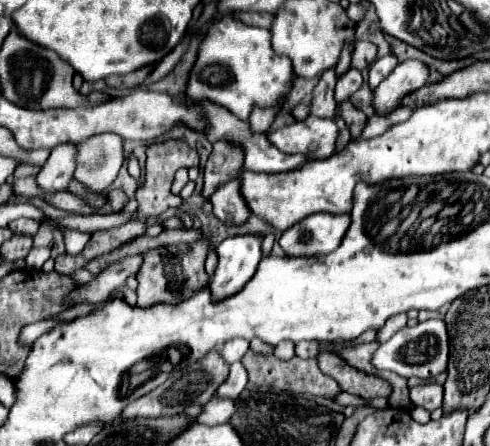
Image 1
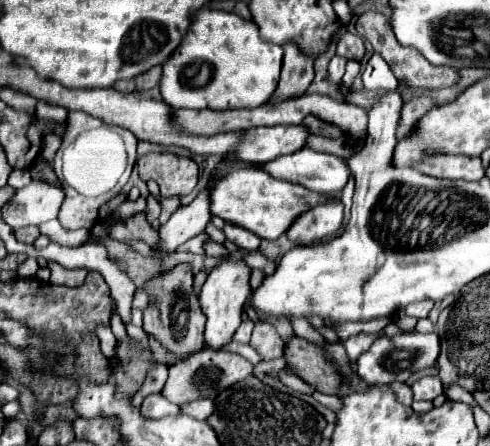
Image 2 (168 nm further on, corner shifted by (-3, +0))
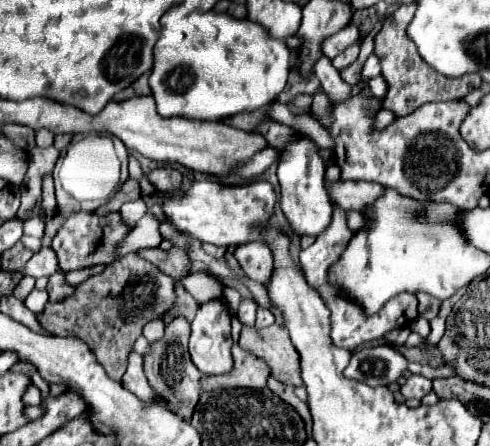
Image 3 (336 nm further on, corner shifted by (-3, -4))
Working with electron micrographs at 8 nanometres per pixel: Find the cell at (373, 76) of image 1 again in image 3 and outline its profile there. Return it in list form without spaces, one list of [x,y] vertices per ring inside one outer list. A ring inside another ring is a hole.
[[[375,76],[373,82],[369,82],[369,90],[373,92],[373,96],[377,98],[383,98],[387,94],[387,82],[383,76]]]

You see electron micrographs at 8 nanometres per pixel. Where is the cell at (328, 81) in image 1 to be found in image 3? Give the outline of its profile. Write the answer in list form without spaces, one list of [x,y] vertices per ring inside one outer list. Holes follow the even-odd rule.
[[[359,44],[347,48],[343,54],[339,54],[337,58],[333,58],[331,62],[333,62],[333,66],[335,66],[337,70],[343,70],[343,68],[351,66],[351,64],[357,60],[357,56],[359,56]]]

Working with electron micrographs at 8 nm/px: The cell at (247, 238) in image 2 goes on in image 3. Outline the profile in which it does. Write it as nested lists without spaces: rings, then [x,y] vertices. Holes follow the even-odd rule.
[[[247,242],[245,246],[237,246],[235,252],[233,252],[233,256],[239,260],[239,264],[241,264],[243,270],[247,272],[247,276],[249,276],[251,280],[259,282],[259,284],[265,284],[267,278],[269,278],[271,272],[273,272],[273,254],[271,254],[271,250],[269,250],[263,242]]]

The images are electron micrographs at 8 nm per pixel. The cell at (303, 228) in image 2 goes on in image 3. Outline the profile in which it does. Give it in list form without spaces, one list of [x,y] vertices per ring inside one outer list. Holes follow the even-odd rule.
[[[301,138],[299,142],[287,144],[283,148],[277,176],[279,176],[279,184],[281,184],[281,210],[287,216],[293,232],[299,236],[305,236],[305,234],[317,236],[323,230],[327,230],[327,224],[331,224],[333,204],[323,186],[325,164],[323,164],[321,156],[317,154],[315,142],[309,138]]]

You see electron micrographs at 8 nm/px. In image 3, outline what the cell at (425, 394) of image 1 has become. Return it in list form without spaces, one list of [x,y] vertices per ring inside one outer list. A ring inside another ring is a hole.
[[[409,376],[407,382],[401,386],[401,394],[405,398],[417,398],[417,400],[421,400],[431,390],[433,390],[433,382],[423,376]]]

